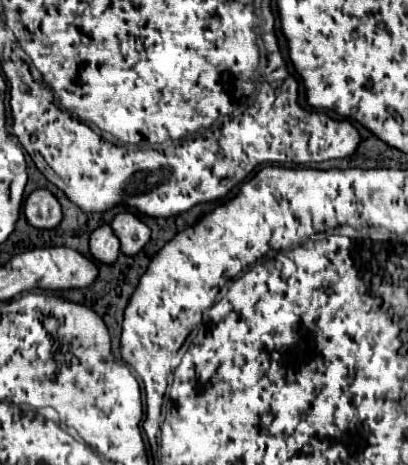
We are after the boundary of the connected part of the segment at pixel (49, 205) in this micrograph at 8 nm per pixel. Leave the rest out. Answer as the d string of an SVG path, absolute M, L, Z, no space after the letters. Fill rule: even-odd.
M36 189L24 201L24 217L36 229L54 229L62 221L62 209L48 189Z

